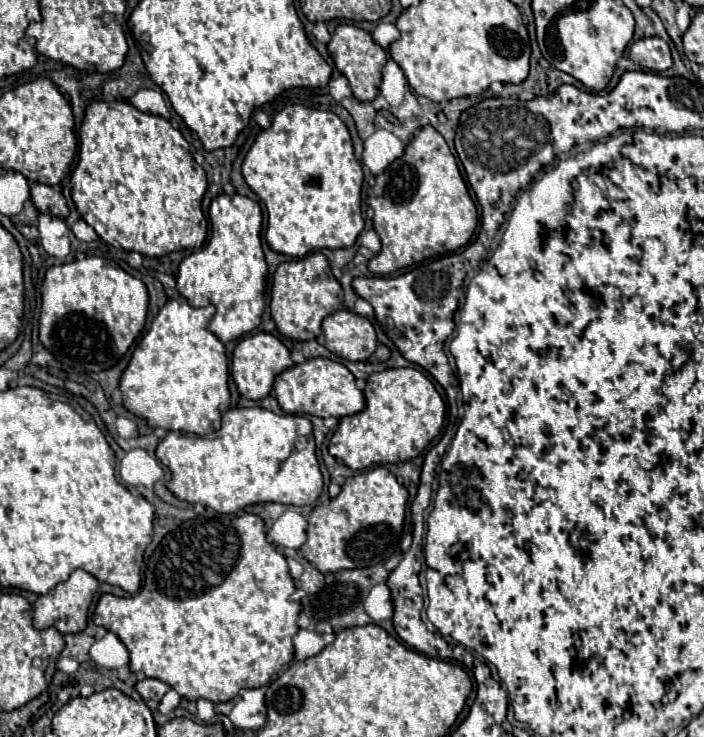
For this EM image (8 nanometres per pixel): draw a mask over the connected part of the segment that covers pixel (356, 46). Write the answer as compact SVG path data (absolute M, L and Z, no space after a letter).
M340 24L336 32L332 34L332 40L328 42L328 54L332 56L336 68L348 78L352 94L362 102L372 102L380 88L382 78L382 66L386 64L386 52L380 48L368 32L364 32L358 26L352 24Z

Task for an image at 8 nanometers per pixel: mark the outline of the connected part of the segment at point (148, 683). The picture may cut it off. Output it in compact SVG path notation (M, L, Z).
M144 678L144 680L138 680L134 688L136 688L136 692L140 694L140 698L142 698L144 702L150 702L150 704L158 702L158 700L170 690L168 684L164 684L162 680L156 680L156 678Z

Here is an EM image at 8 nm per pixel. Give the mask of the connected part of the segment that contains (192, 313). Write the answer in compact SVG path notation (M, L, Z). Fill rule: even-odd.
M182 296L180 300L168 300L158 316L154 318L150 330L136 344L132 358L122 372L120 390L124 396L124 408L138 418L144 418L150 428L164 430L182 430L188 434L214 434L220 428L222 414L230 408L230 390L228 390L228 358L224 344L206 330L206 324L214 316L214 306L194 308Z

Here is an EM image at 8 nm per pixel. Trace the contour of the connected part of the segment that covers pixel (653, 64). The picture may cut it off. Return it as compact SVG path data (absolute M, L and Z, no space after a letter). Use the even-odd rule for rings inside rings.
M640 38L630 46L628 58L636 64L640 64L642 68L654 70L654 72L662 72L668 70L672 66L672 56L670 56L670 48L668 44L658 38Z

